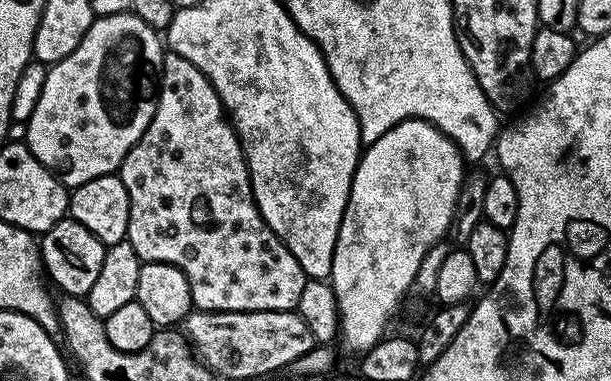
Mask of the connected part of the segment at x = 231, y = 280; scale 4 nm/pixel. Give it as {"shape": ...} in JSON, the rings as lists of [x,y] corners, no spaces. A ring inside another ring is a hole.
{"shape":[[[168,51],[163,57],[163,71],[159,82],[159,94],[155,101],[155,113],[141,138],[129,150],[129,154],[119,167],[118,178],[125,186],[129,194],[129,226],[127,227],[127,238],[133,246],[133,250],[139,255],[143,262],[165,262],[177,266],[189,278],[189,290],[191,291],[191,303],[201,312],[289,312],[298,305],[301,298],[301,290],[308,282],[308,276],[301,270],[297,258],[289,254],[289,250],[273,234],[273,230],[261,218],[258,206],[255,205],[251,179],[247,169],[247,160],[243,157],[243,147],[239,145],[239,139],[235,129],[231,127],[231,121],[227,119],[227,113],[223,111],[223,103],[213,90],[209,78],[193,66],[181,54]]]}

